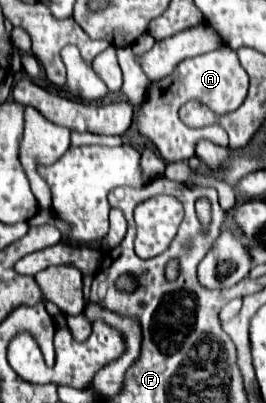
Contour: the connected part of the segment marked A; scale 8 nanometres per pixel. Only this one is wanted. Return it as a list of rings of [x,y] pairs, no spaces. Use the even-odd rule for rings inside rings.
[[[230,48],[212,50],[194,58],[182,60],[176,70],[150,86],[148,100],[138,110],[138,126],[140,132],[158,148],[164,160],[180,162],[194,156],[194,146],[198,140],[210,140],[218,146],[228,146],[228,136],[220,124],[212,124],[206,128],[188,128],[184,122],[178,122],[178,110],[190,102],[198,100],[204,102],[212,112],[218,116],[232,112],[239,108],[248,93],[248,74],[240,66],[238,56]]]

